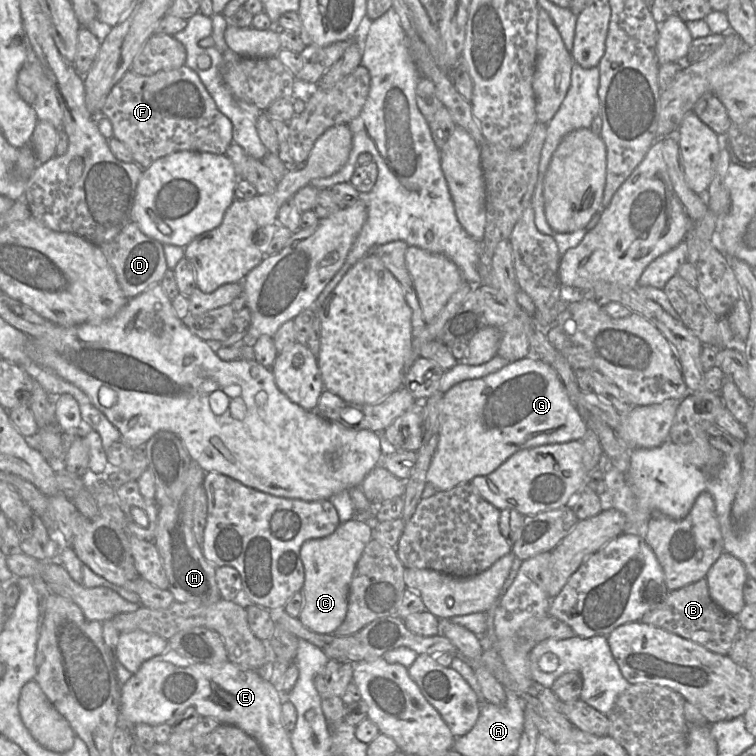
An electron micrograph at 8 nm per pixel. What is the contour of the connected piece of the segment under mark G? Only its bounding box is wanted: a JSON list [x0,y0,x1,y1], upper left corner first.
[426,356,588,492]

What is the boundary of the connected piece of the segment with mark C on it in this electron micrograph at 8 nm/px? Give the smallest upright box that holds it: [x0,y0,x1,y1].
[298,518,372,635]

